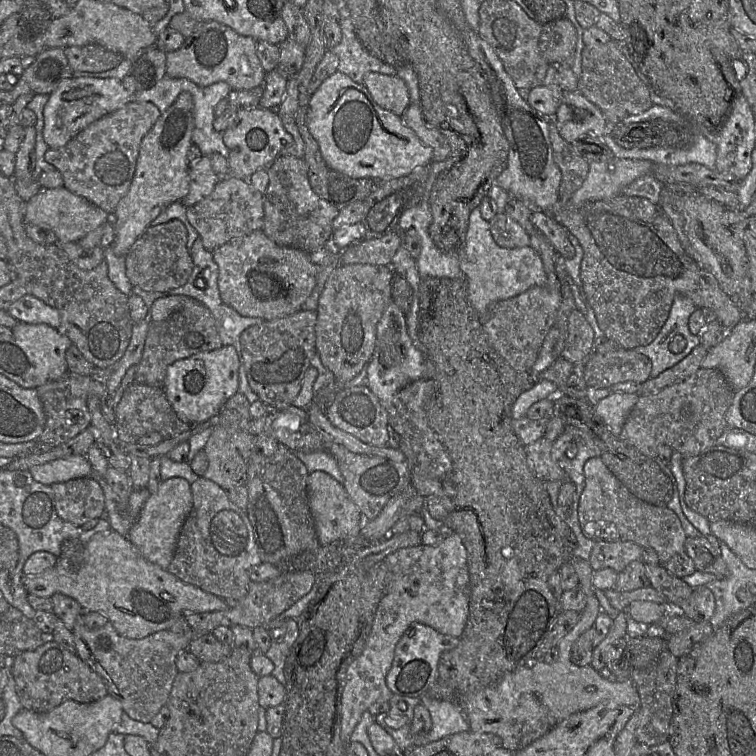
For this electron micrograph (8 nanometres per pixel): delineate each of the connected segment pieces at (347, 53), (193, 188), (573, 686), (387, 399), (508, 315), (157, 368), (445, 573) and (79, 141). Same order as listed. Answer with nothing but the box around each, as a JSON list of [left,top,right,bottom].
[[332,9,397,84],[181,155,221,207],[530,559,640,719],[365,302,426,412],[483,231,561,371],[135,298,223,390],[341,532,470,744],[45,101,161,213]]

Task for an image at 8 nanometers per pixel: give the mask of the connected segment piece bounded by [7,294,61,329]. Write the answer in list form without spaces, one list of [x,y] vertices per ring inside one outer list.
[[[31,294],[14,302],[7,312],[18,321],[28,324],[46,324],[57,329],[61,323],[58,310]]]

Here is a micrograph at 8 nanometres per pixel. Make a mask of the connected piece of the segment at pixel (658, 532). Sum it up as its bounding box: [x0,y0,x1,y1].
[578,457,687,565]

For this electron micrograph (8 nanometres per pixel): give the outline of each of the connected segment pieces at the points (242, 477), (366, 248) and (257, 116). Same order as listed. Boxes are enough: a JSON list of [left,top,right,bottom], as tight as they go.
[[202,391,254,510],[338,230,402,266],[223,106,293,180]]

